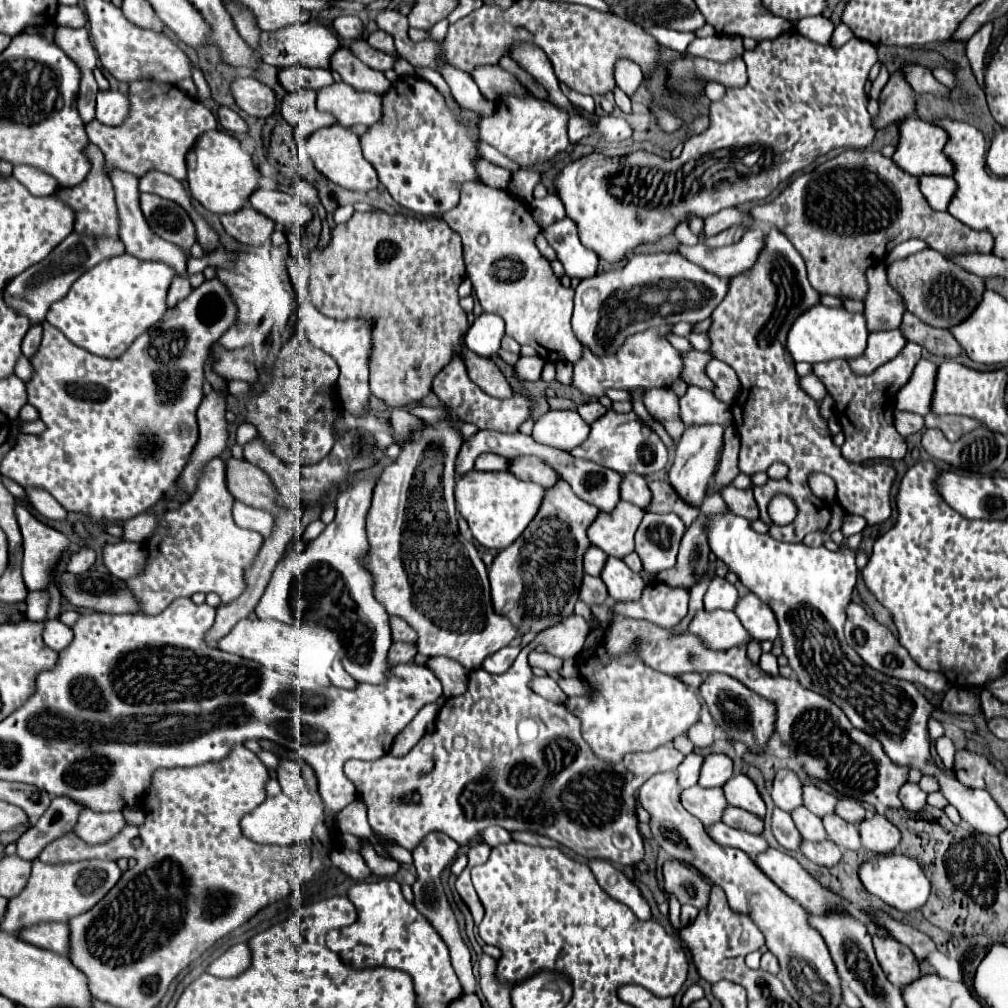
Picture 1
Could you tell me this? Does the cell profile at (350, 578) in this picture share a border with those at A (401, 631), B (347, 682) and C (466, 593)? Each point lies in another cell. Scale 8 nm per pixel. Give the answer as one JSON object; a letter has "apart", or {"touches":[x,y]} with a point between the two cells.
{"A":{"touches":[390,629]},"B":{"touches":[350,674]},"C":{"touches":[369,553]}}

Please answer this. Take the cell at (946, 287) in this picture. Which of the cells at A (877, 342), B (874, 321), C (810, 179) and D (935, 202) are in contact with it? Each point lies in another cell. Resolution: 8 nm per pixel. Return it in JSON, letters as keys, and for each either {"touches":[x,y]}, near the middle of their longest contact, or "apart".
{"A":"apart","B":{"touches":[894,288]},"C":{"touches":[936,250]},"D":"apart"}

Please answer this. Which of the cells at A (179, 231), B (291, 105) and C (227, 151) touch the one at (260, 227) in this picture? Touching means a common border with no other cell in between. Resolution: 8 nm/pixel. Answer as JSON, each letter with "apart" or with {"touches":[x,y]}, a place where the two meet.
{"A":"apart","B":"apart","C":{"touches":[234,211]}}

